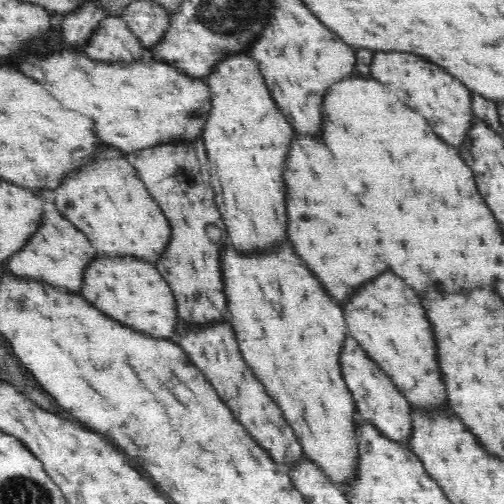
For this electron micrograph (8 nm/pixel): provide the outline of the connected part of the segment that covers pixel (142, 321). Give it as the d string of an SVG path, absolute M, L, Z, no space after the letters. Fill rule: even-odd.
M100 258L96 262L96 268L92 268L92 272L88 272L88 280L84 284L84 298L86 302L90 302L96 310L100 310L104 316L120 322L124 328L130 328L134 332L146 334L154 340L170 340L181 324L173 290L168 288L168 284L164 282L164 278L160 276L160 272L148 264L132 264L132 260L104 260Z

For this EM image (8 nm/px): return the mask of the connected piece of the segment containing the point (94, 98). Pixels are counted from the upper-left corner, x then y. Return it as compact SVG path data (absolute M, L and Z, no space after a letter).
M64 50L46 60L26 60L22 72L40 80L64 108L92 116L100 124L100 136L124 152L162 144L192 148L202 142L206 122L214 110L214 92L204 78L194 78L178 65L150 56L134 64L106 66L92 64L86 56Z

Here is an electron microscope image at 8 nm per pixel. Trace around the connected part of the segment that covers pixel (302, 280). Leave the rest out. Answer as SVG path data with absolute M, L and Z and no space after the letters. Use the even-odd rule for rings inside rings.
M226 247L226 254L222 250L222 267L224 267L224 285L226 285L226 296L228 297L228 309L232 313L234 332L238 334L238 344L242 350L242 356L246 360L246 364L250 366L250 370L256 374L258 382L264 384L266 392L272 396L272 400L280 406L284 418L288 421L289 426L294 431L298 442L303 448L305 458L315 464L320 469L321 474L333 486L336 486L347 498L354 492L356 482L360 480L360 432L361 420L358 416L356 401L352 396L352 391L344 382L344 373L342 372L342 364L340 364L340 356L342 356L342 348L344 348L344 340L346 340L346 318L342 314L340 308L336 308L336 304L332 304L332 300L328 300L328 296L324 296L324 288L320 288L320 284L316 284L316 278L308 272L308 268L304 268L304 264L300 264L300 260L296 260L296 254L292 252L292 248L284 248L284 252L280 252L280 256L264 256L264 260L240 260L240 256L236 256L236 252L232 252L232 248Z

